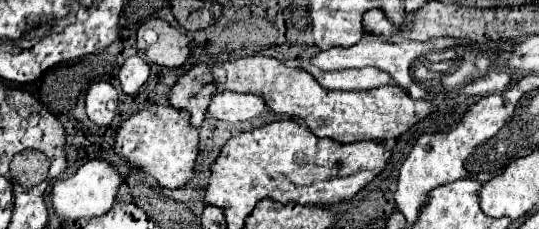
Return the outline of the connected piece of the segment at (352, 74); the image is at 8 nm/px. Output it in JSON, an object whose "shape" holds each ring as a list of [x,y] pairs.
{"shape":[[[308,65],[306,71],[314,75],[314,79],[326,89],[338,91],[364,91],[374,89],[380,85],[390,85],[392,79],[386,71],[376,67],[362,67],[362,69],[346,69],[346,71],[322,71],[314,65]]]}

